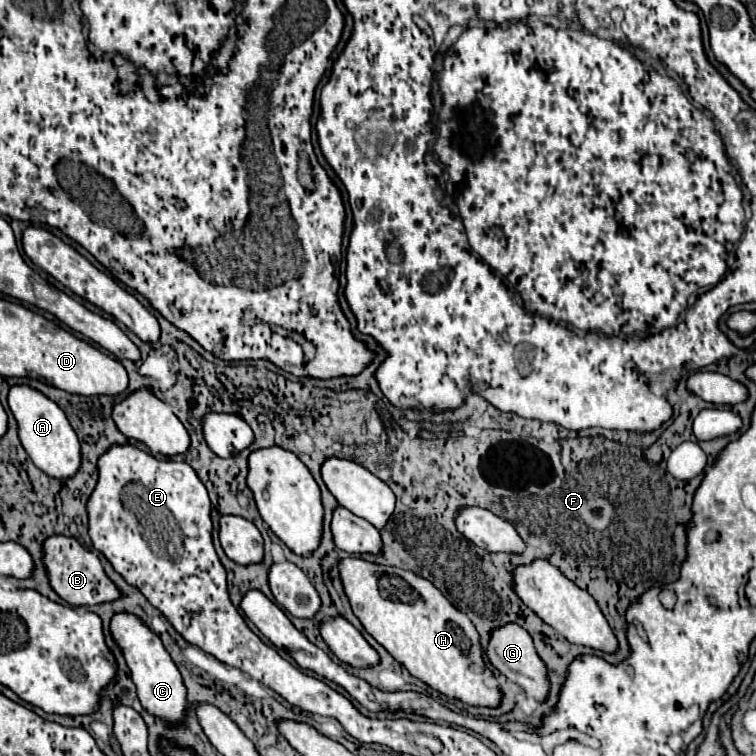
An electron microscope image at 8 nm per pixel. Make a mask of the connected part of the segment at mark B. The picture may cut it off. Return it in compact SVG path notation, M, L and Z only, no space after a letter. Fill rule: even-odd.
M49 536L43 542L43 564L49 576L51 588L73 606L91 606L99 602L111 602L119 596L115 584L105 576L99 558L83 548L75 538L69 536Z

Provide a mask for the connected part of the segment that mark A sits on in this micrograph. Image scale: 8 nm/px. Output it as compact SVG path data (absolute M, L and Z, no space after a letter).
M25 384L11 386L11 390L7 394L7 402L17 420L19 440L21 440L25 452L29 454L29 458L33 460L33 464L49 476L71 478L77 472L77 466L81 462L81 446L79 446L79 438L73 432L65 412L53 400L49 400L45 394L41 394L39 390L31 388L31 386L25 386Z

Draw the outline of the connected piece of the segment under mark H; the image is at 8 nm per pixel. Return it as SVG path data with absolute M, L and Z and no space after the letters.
M359 556L339 560L339 580L363 628L403 664L411 676L471 706L499 704L499 690L483 684L483 680L491 676L491 670L483 664L483 650L475 626L429 580L403 568L367 562Z

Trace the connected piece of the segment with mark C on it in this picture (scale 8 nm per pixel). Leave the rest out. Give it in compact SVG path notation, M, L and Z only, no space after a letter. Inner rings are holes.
M131 612L113 614L109 628L111 628L113 640L121 648L125 662L131 670L131 678L137 686L137 694L139 694L143 708L155 716L161 716L167 722L167 726L175 728L183 720L183 714L187 708L185 688L183 688L181 674L179 674L175 662L171 660L169 652L165 650L161 638L139 616L135 616Z

